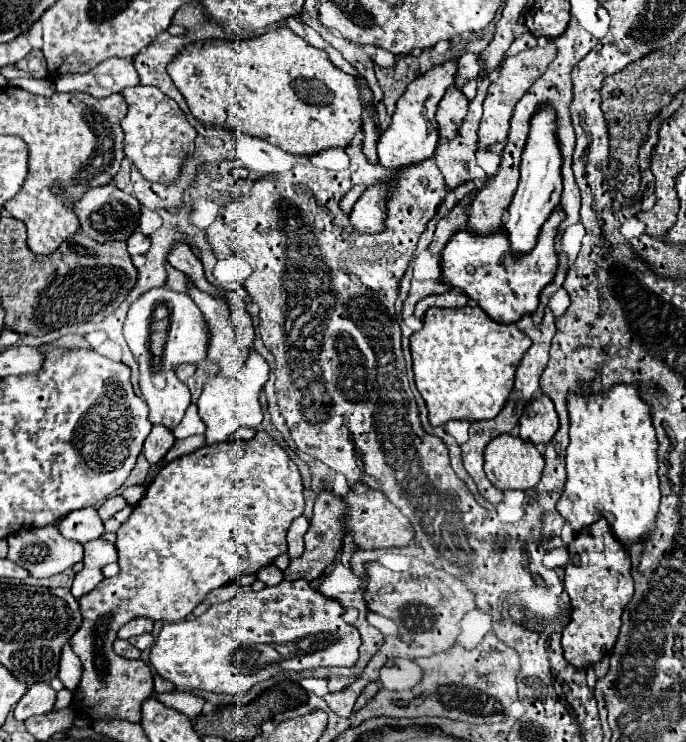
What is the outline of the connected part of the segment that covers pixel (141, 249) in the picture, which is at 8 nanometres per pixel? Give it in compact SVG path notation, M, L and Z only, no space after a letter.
M134 232L134 234L128 238L128 252L130 252L132 256L136 256L136 254L146 254L148 248L150 248L150 238L148 238L148 236L144 236L144 234L140 234L140 232Z

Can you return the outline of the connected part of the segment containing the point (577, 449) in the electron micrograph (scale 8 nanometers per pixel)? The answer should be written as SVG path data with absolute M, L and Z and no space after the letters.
M616 384L604 394L574 394L568 392L568 414L570 414L570 444L566 448L566 472L568 480L564 494L558 500L558 512L568 520L574 532L606 518L612 532L622 544L634 544L644 540L656 524L656 512L660 506L658 488L658 438L650 418L650 404L640 398L638 384Z

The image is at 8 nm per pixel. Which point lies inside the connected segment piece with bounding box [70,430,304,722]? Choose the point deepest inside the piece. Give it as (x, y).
(223, 511)

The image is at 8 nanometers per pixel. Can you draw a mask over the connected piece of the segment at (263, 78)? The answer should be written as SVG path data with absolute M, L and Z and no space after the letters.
M276 28L246 42L206 40L194 42L188 52L168 66L176 88L184 94L192 116L206 126L228 128L234 134L248 134L282 148L294 156L314 156L326 148L348 146L362 130L362 100L356 78L334 66L324 50L310 46L290 28Z

